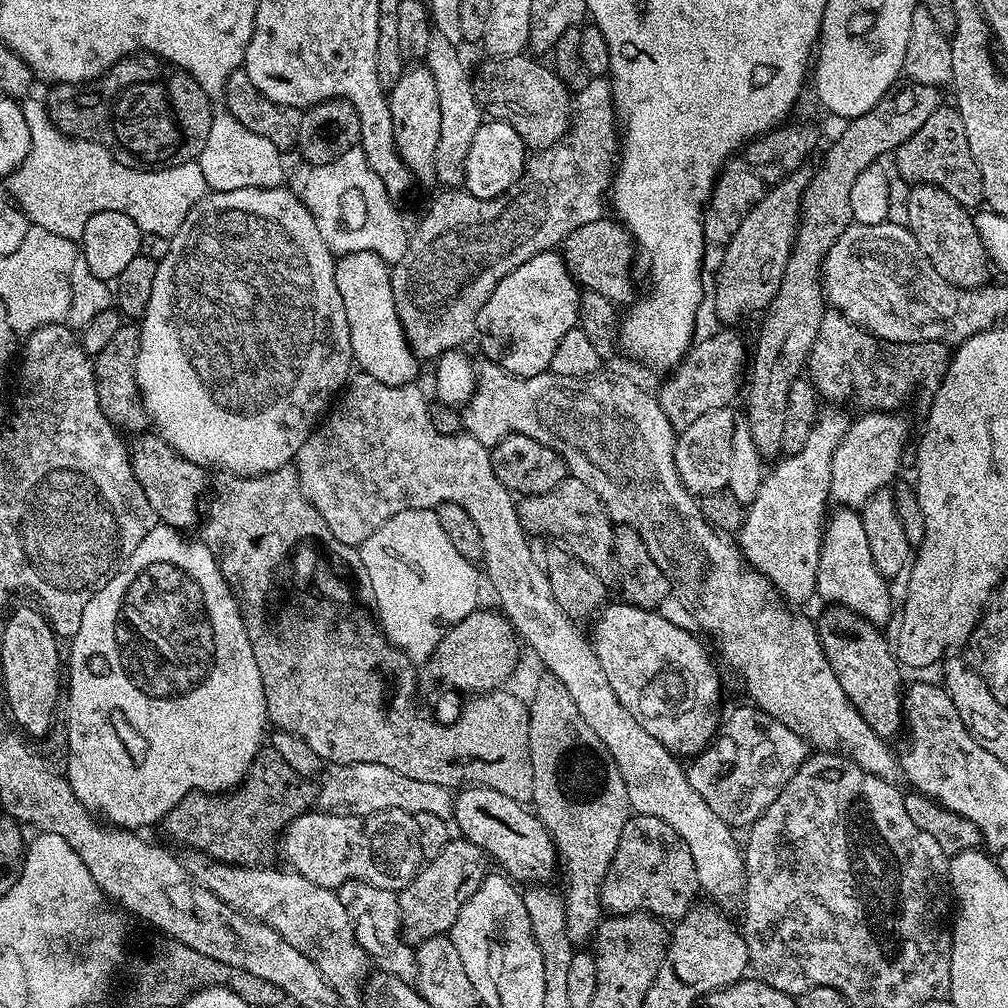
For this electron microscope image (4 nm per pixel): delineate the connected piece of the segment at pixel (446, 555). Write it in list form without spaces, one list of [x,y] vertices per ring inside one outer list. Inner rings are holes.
[[[433,509],[402,510],[402,514],[394,514],[390,522],[382,522],[382,526],[378,526],[378,530],[374,530],[374,534],[370,534],[370,538],[359,545],[358,551],[378,623],[388,641],[394,647],[401,648],[413,662],[427,661],[441,638],[455,624],[462,622],[462,618],[477,611],[480,580],[482,584],[481,569],[473,561],[462,558],[458,550],[454,550]]]

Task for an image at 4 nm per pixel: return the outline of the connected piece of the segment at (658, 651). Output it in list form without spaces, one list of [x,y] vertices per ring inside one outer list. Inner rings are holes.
[[[627,602],[619,603],[609,603],[601,608],[591,621],[592,649],[598,656],[598,662],[602,662],[606,682],[610,682],[618,702],[622,702],[622,706],[626,706],[626,710],[638,718],[638,726],[642,726],[646,734],[654,734],[654,738],[671,750],[673,756],[694,758],[712,743],[718,732],[716,707],[720,704],[720,676],[691,631],[674,626],[660,616],[659,611],[639,608]]]

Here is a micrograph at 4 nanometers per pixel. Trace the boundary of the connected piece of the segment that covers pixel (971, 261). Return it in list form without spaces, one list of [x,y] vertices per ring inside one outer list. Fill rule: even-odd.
[[[929,184],[911,185],[906,205],[909,231],[921,247],[922,254],[930,260],[930,265],[934,266],[946,281],[964,288],[980,288],[989,283],[988,251],[978,234],[973,213],[969,209],[954,202],[954,198],[946,194],[946,190]]]

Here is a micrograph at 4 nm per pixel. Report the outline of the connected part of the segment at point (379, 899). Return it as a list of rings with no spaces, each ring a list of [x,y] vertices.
[[[351,880],[346,882],[338,889],[338,895],[342,906],[346,906],[346,914],[352,923],[352,929],[356,935],[356,940],[360,943],[360,948],[365,956],[376,960],[381,964],[383,971],[390,976],[396,976],[400,980],[407,982],[416,979],[416,953],[413,945],[404,939],[400,931],[400,897],[397,893],[386,890],[385,888],[376,888],[372,884],[367,884],[364,880]]]

